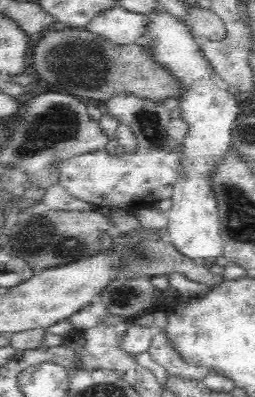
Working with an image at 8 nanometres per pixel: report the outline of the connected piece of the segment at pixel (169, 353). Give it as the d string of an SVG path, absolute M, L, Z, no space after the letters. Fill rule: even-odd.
M151 328L152 338L148 349L148 354L153 357L153 360L157 361L157 364L161 364L163 368L166 368L169 375L192 380L202 380L207 374L209 369L200 366L189 365L181 359L179 355L168 342L165 333L161 329Z

